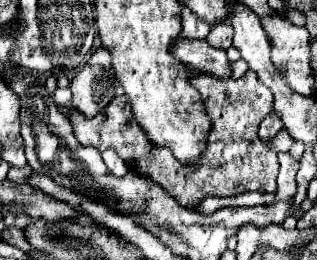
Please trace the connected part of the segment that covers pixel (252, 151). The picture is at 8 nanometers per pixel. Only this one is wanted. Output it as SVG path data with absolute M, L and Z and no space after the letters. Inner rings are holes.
M252 70L240 80L216 80L212 76L198 74L190 82L202 94L206 112L212 120L212 132L204 150L204 158L192 166L184 168L178 164L178 160L164 160L164 156L156 154L156 146L150 146L136 120L132 118L132 108L128 106L126 96L116 96L104 108L104 112L94 116L94 120L88 120L78 110L72 110L70 120L74 126L74 134L82 146L94 146L100 152L104 152L106 148L114 148L116 154L126 162L130 172L158 182L174 200L178 200L180 206L186 208L196 206L206 196L238 196L250 190L276 192L276 176L280 168L278 156L258 138L260 122L272 112L272 94L268 92L268 88Z

